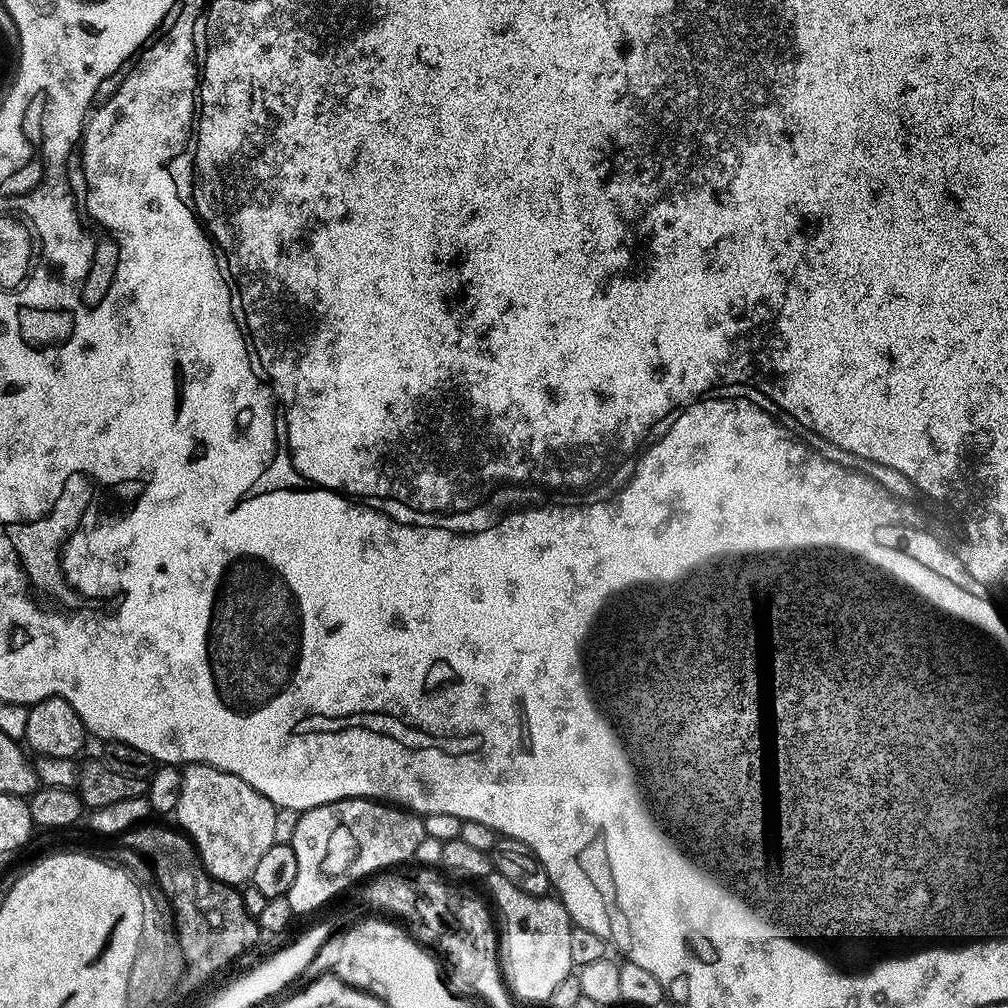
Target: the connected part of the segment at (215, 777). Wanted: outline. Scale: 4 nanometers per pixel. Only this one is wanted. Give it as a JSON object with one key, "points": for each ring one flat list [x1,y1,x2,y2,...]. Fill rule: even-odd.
{"points":[[189,764,183,769,180,777,180,793,174,813,175,823,179,825,185,836,192,841,201,864,207,868,210,875,224,884,240,886,251,879,254,866,258,866,258,858,270,850,270,846,277,843,276,815,278,809,271,804,254,786,242,782,234,774,226,770,218,770,209,764]]}

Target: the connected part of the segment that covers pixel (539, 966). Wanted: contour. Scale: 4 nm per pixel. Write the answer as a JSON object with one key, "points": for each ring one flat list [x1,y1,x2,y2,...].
{"points":[[494,870,488,873,486,883,488,892,492,895,491,903,494,905,495,915,498,917,500,968,504,972,505,982,508,983,507,991,517,1001,551,1001,559,984,574,972,570,958,570,934,574,927,572,917,555,895,526,894,526,890,518,890,518,886,510,882,510,878]]}

